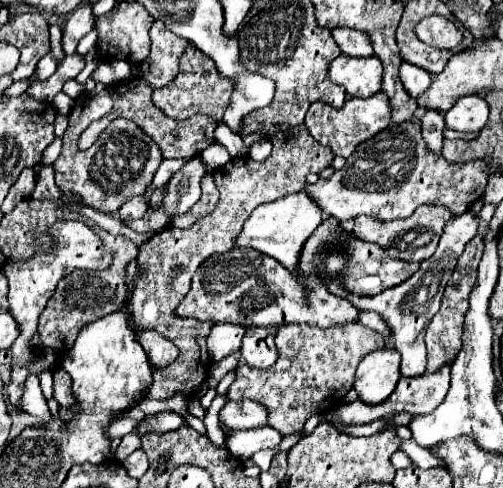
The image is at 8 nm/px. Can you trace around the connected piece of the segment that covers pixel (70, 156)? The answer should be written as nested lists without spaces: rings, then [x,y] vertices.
[[[97,84],[93,92],[83,92],[75,100],[73,110],[69,112],[69,128],[63,134],[63,150],[61,150],[61,156],[53,162],[53,168],[55,168],[55,182],[59,190],[79,196],[83,204],[103,214],[115,214],[129,198],[145,192],[163,156],[159,146],[135,122],[129,122],[129,120],[113,120],[89,150],[85,152],[79,150],[77,140],[83,134],[83,130],[93,120],[99,120],[101,116],[105,116],[107,110],[113,106],[111,94],[107,92],[109,92],[109,86]]]

